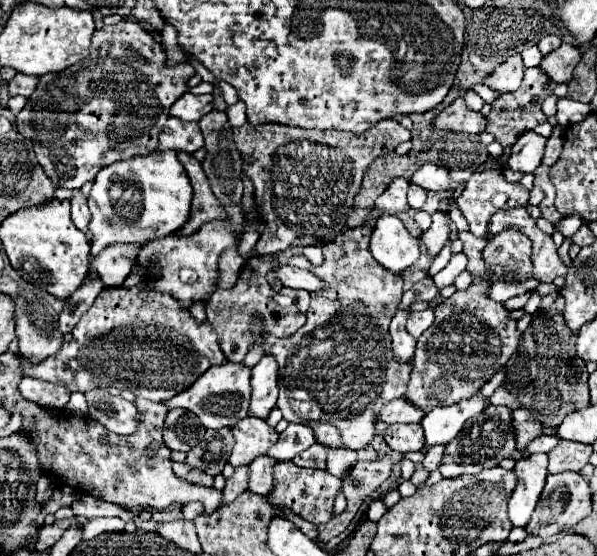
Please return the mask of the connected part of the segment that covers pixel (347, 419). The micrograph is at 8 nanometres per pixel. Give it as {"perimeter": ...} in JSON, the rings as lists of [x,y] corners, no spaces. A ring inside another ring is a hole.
{"perimeter":[[[364,220],[362,226],[352,230],[344,230],[334,238],[334,242],[326,242],[324,246],[324,264],[312,268],[310,272],[324,280],[324,288],[314,292],[314,296],[324,296],[328,302],[324,308],[308,308],[306,324],[290,338],[274,338],[262,330],[262,320],[252,318],[254,342],[258,336],[264,336],[264,354],[274,356],[278,362],[278,402],[276,408],[282,412],[284,420],[294,424],[306,424],[314,430],[316,442],[328,448],[350,448],[360,450],[368,446],[376,432],[374,418],[378,410],[388,402],[402,398],[406,392],[406,384],[412,372],[412,364],[400,366],[394,362],[388,324],[392,314],[396,312],[402,298],[402,278],[400,274],[390,274],[390,270],[382,270],[378,262],[374,262],[368,242],[374,230],[374,222]]]}

